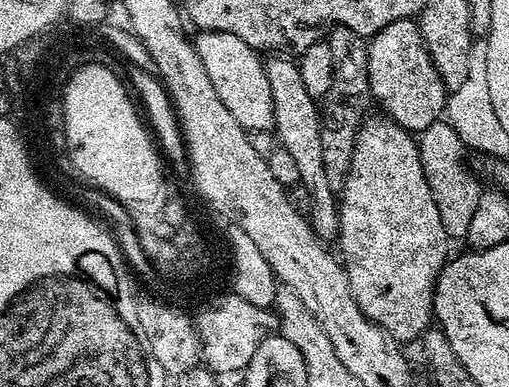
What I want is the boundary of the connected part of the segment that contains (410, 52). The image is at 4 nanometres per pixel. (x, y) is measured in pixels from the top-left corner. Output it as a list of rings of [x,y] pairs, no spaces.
[[[414,18],[392,20],[388,28],[380,28],[380,32],[369,39],[366,51],[370,97],[377,105],[378,102],[382,105],[381,113],[385,117],[411,132],[421,132],[443,117],[448,91],[440,72],[436,72],[436,64],[432,64],[428,56]]]

